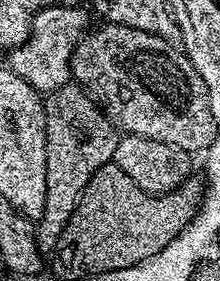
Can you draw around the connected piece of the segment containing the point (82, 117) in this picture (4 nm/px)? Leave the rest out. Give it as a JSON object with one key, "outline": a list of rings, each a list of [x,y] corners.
{"outline":[[[76,82],[59,86],[55,91],[44,97],[45,105],[45,142],[47,144],[47,202],[43,202],[43,214],[36,221],[37,246],[42,253],[52,253],[59,242],[59,234],[63,234],[63,226],[71,218],[81,191],[91,182],[95,170],[104,164],[110,163],[115,154],[115,146],[119,139],[118,129],[114,128],[105,113],[101,111],[100,104]]]}

